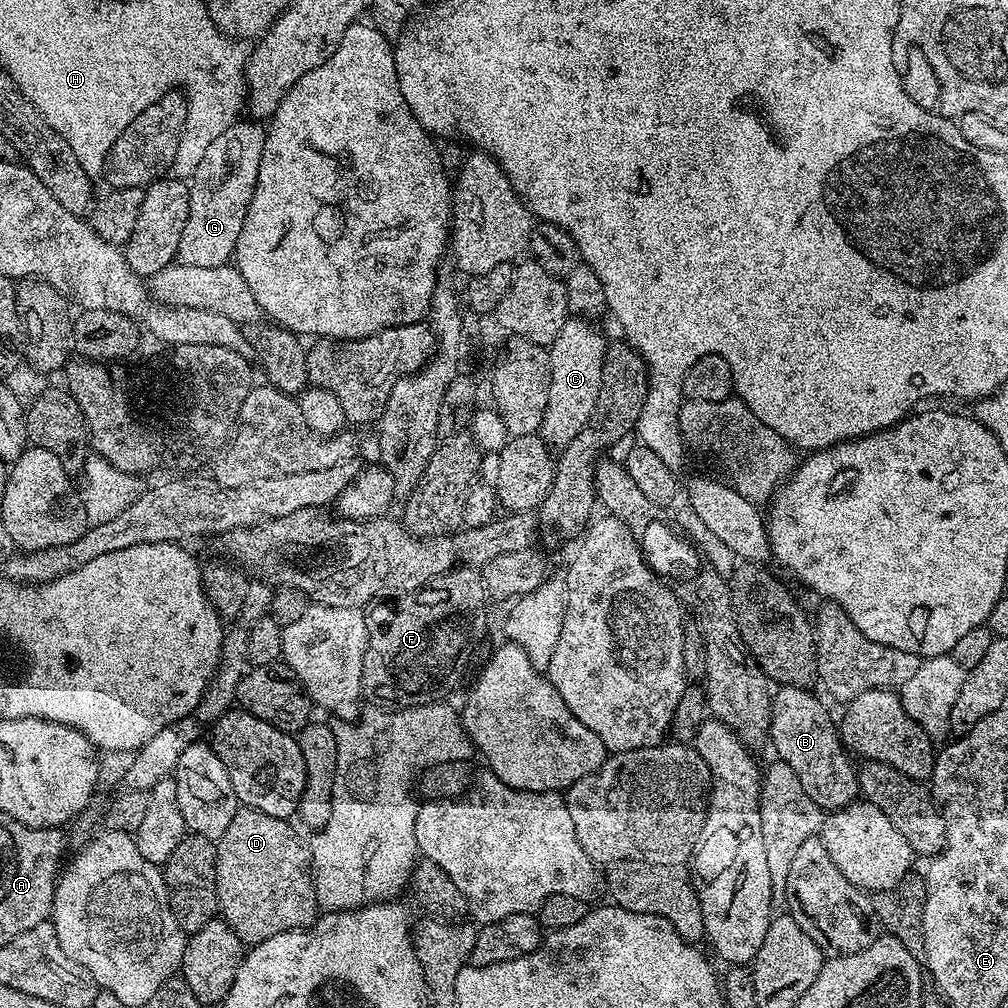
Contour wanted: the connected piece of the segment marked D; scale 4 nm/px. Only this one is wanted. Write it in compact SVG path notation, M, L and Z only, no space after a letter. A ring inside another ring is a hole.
M240 806L230 826L226 826L226 834L215 841L216 889L220 903L218 912L245 946L261 944L266 938L274 938L274 934L293 932L295 928L305 929L317 919L316 886L312 883L310 848L292 826L282 818L270 818L270 814Z

